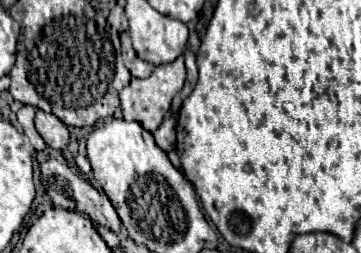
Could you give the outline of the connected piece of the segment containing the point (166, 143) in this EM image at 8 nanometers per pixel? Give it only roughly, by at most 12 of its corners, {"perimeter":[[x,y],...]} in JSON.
{"perimeter":[[168,117],[152,133],[166,153],[174,149],[176,119]]}

